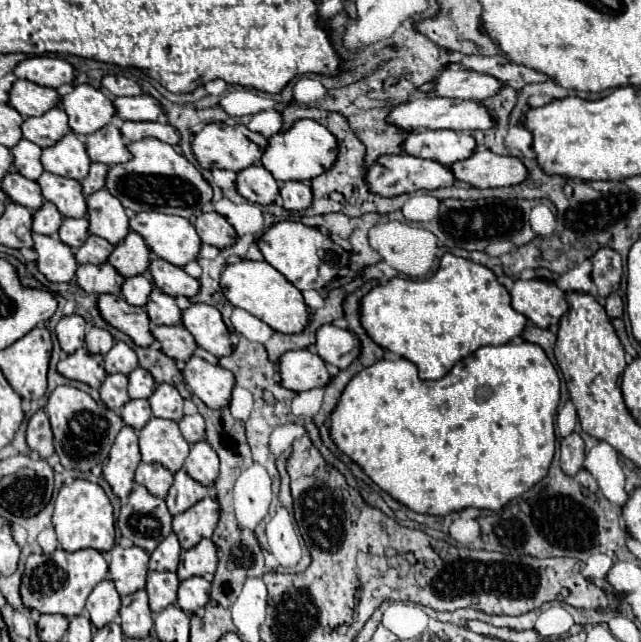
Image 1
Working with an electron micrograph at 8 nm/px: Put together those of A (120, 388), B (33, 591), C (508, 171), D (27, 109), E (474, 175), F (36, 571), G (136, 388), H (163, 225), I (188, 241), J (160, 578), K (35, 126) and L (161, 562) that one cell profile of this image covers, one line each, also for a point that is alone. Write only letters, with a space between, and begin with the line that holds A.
A
B F
C E
D
G
H I
J
K
L

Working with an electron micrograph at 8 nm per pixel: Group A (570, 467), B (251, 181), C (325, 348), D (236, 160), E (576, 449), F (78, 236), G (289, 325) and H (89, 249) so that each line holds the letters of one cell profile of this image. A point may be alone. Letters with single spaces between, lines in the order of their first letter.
A E
B
C
D
F
G
H

